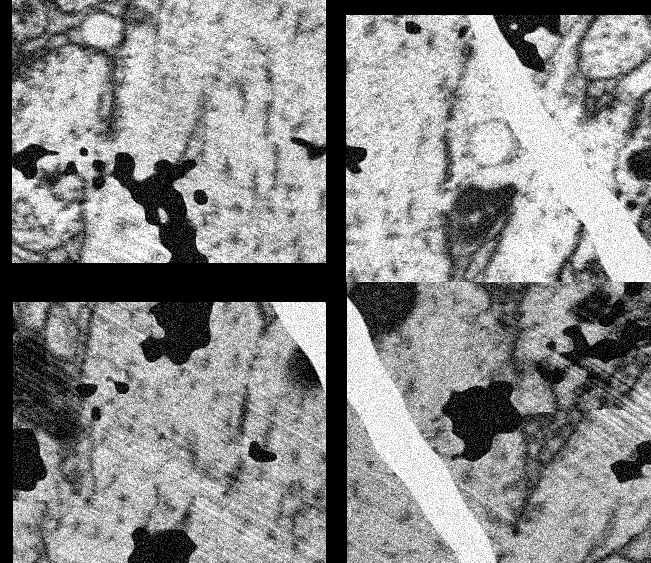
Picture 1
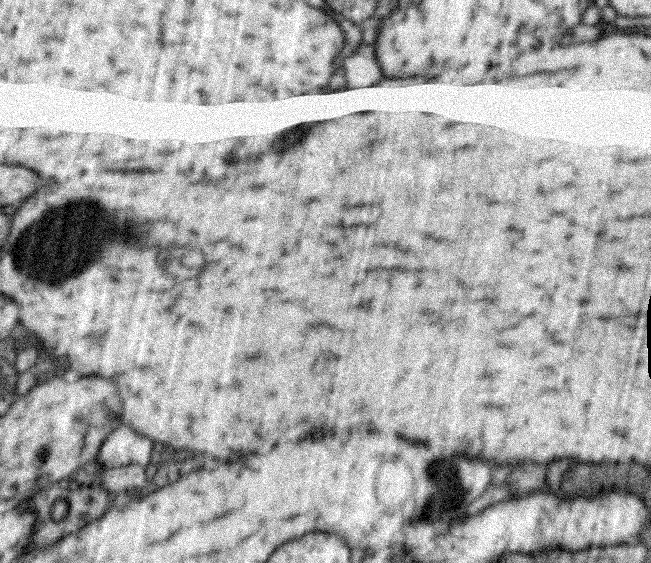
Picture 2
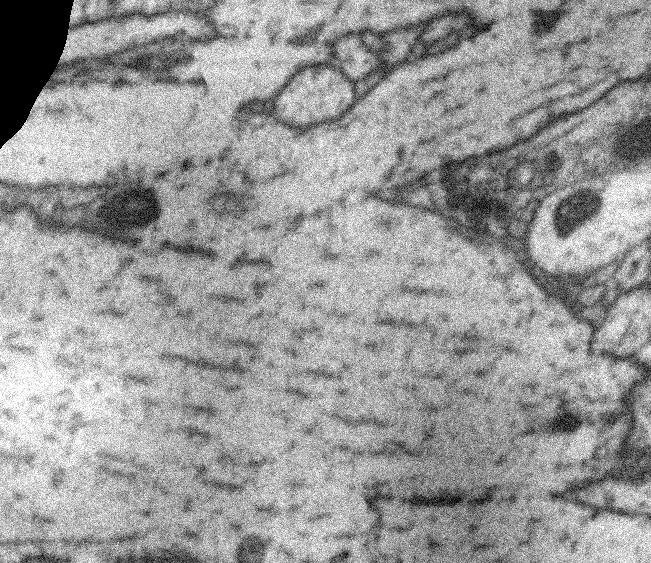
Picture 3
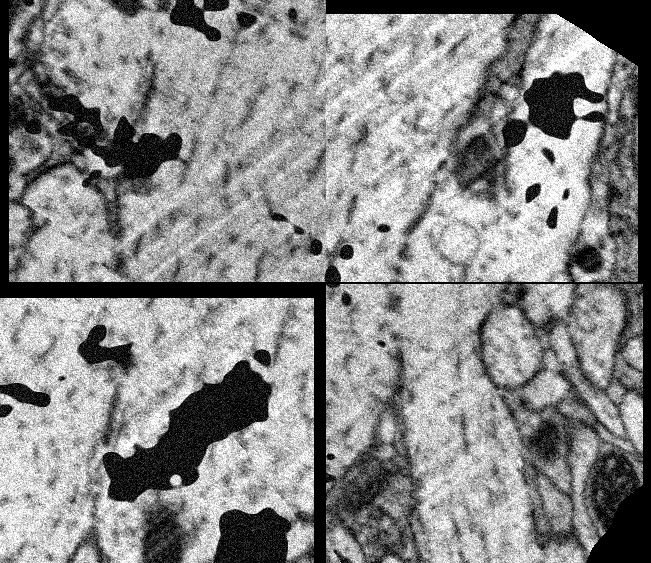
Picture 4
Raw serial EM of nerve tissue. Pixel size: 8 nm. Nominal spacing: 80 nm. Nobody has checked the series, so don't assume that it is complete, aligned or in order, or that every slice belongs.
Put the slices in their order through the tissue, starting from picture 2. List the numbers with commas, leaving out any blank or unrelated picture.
2, 1, 4, 3

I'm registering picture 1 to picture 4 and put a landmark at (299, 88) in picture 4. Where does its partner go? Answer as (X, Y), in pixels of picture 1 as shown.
(249, 169)

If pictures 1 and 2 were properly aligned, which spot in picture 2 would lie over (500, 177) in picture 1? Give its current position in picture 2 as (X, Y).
(435, 487)

